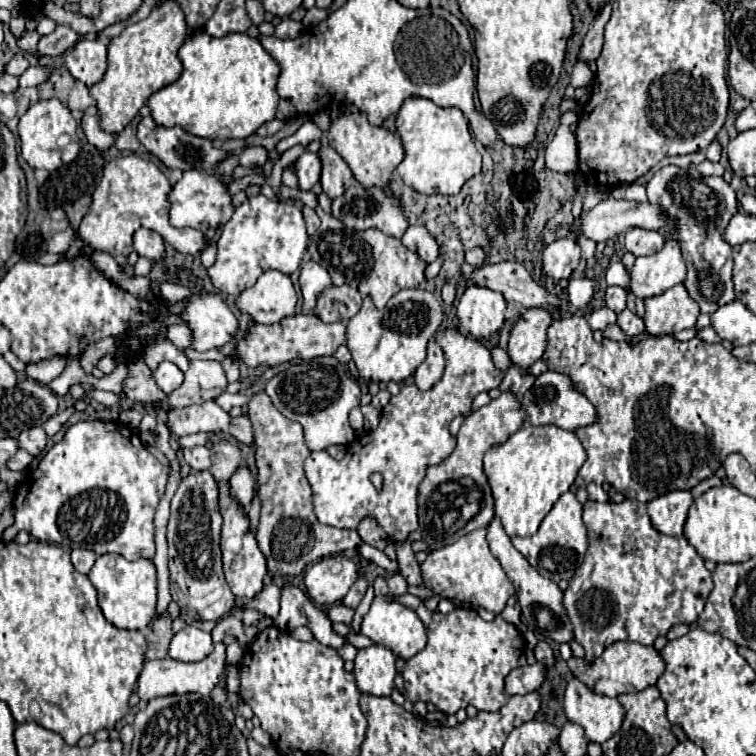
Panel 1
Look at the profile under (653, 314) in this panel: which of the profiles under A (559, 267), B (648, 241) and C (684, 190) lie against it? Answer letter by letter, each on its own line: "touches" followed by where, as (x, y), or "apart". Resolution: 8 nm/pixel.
A: apart
B: apart
C: touches (692, 297)

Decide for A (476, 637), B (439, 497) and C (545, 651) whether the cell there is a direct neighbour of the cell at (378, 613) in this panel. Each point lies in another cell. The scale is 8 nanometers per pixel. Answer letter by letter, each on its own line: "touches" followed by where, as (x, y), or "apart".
A: touches (424, 645)
B: apart
C: apart

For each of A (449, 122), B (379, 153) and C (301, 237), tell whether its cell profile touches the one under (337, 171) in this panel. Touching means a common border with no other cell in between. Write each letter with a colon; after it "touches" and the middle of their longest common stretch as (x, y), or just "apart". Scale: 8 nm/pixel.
A: apart
B: touches (342, 158)
C: apart

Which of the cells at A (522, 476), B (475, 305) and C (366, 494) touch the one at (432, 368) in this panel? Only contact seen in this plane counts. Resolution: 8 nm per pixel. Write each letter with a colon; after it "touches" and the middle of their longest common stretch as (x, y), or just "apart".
A: apart
B: apart
C: touches (442, 371)

